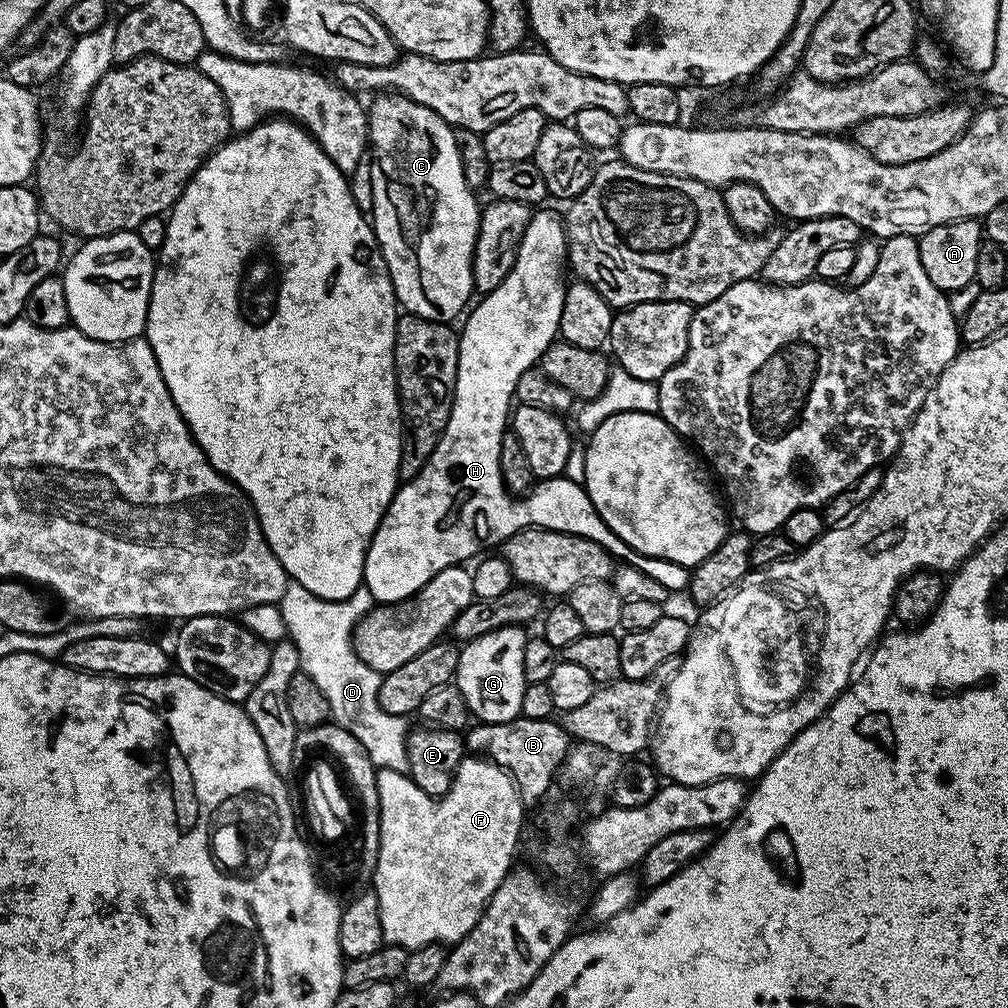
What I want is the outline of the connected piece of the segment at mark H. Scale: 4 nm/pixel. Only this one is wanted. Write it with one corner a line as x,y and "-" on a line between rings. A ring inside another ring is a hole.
548,207
533,211
526,226
526,234
522,234
522,242
518,246
518,254
510,274
506,274
504,281
481,299
484,301
476,309
473,307
467,313
468,321
465,322
464,329
459,329
458,374
456,392
452,395
450,422
446,422
446,430
438,446
434,446
434,454
430,454
426,466
422,466
414,479
405,480
397,487
390,506
380,520
378,530
372,535
372,543
368,546
362,584
370,590
373,601
397,604
422,590
422,586
426,586
426,582
430,582
434,574
463,565
468,562
464,560
471,556
479,557
485,550
495,549
492,548
495,544
496,547
503,545
505,540
524,528
545,528
601,542
609,539
606,522
598,514
594,502
590,502
583,484
575,484
565,475
556,476
552,480
539,481
531,491
517,498
508,491
502,478
502,470
498,466
498,450
502,450
502,438
510,424
510,409
514,404
518,378
522,378
526,370
539,365
540,355
552,345
560,331
568,239
564,233
561,213

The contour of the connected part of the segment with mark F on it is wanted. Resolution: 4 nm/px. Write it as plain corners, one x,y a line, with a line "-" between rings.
476,754
465,755
463,762
458,766
454,774
454,782
445,796
431,796
426,794
412,781
411,776
394,770
379,769
376,773
376,785
378,786
378,802
380,803
380,849
378,850
378,862
376,871
371,873
371,887
374,889
380,907
382,918
382,934
385,944
397,944
400,948
421,948
427,944
443,944
451,946
457,944
463,936
470,934
478,922
478,918
488,905
488,899
498,890
498,886
508,877
514,867
512,859
516,856
516,843
520,840
520,827
524,824
524,811
526,805
520,799
520,792
516,783
512,780
512,773
498,767
487,758
481,758

